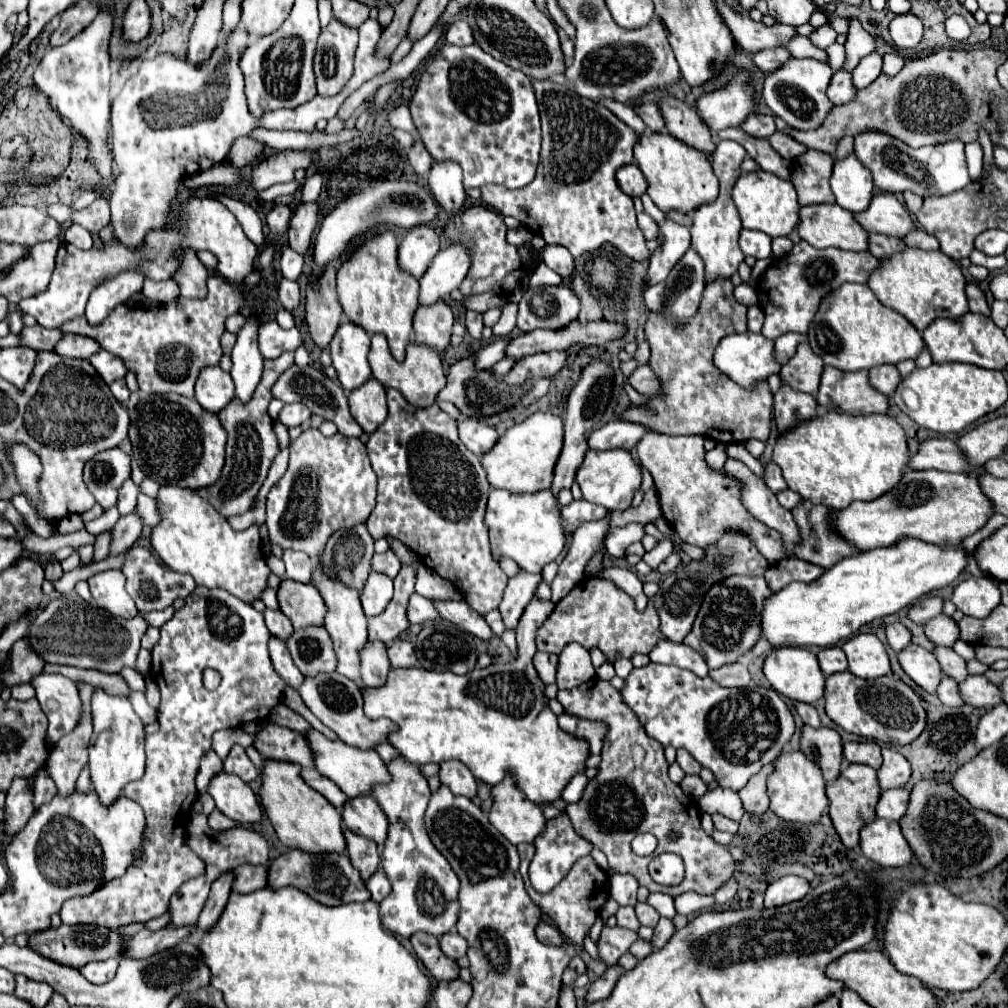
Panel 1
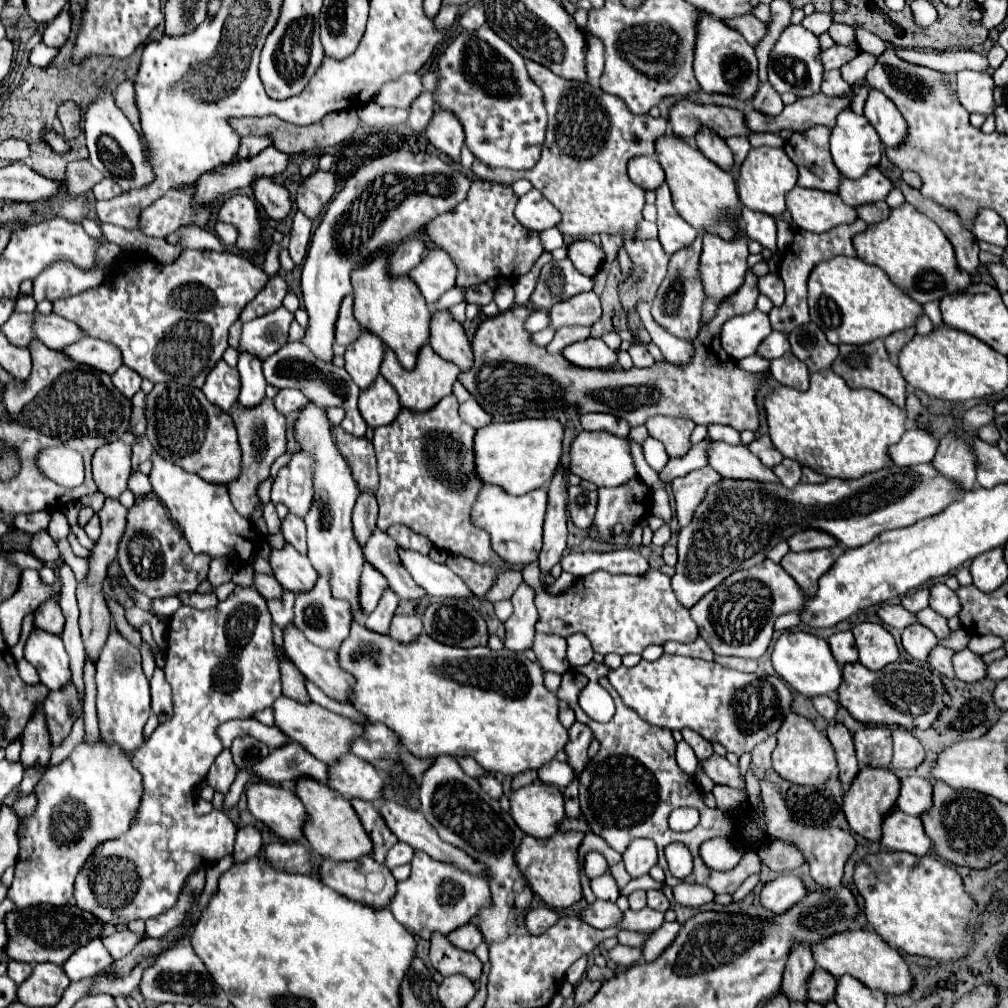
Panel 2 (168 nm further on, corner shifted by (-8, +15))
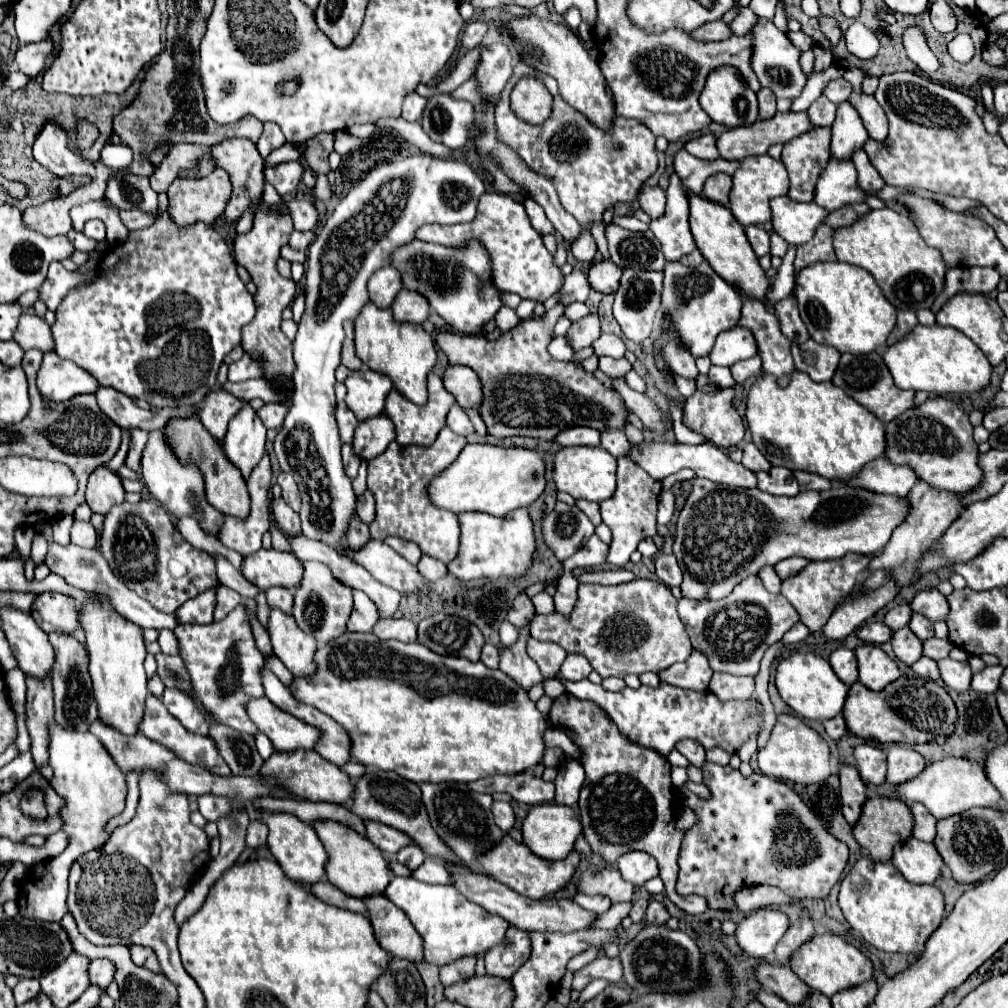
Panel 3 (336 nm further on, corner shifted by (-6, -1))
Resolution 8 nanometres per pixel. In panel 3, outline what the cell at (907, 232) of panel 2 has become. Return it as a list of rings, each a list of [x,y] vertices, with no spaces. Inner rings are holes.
[[[890,208],[872,210],[852,228],[838,228],[834,236],[834,250],[838,260],[868,270],[876,278],[886,300],[898,310],[908,308],[918,312],[922,308],[930,308],[944,290],[946,264],[940,250],[936,252],[936,248],[924,242],[918,226],[908,216]]]

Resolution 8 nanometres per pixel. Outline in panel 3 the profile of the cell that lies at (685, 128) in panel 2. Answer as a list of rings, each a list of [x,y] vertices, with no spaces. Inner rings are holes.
[[[704,134],[704,136],[698,136],[694,140],[688,140],[684,144],[684,150],[694,154],[696,158],[706,158],[706,160],[714,160],[718,158],[718,148],[716,148],[716,136],[714,134]]]

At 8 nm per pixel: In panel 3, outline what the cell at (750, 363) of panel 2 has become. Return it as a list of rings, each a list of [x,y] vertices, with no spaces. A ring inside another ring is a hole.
[[[710,366],[708,378],[710,378],[714,384],[722,386],[722,388],[726,388],[726,386],[736,386],[736,380],[732,378],[732,372],[730,372],[728,368],[722,368],[722,366]]]

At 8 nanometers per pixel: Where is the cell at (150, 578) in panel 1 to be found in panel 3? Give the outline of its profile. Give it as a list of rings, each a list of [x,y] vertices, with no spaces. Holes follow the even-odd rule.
[[[142,500],[138,504],[124,502],[112,508],[104,520],[104,542],[100,538],[100,552],[108,560],[112,572],[130,590],[166,614],[172,614],[180,604],[218,582],[216,568],[212,564],[216,560],[186,542],[178,532],[174,518],[160,508],[156,500]]]

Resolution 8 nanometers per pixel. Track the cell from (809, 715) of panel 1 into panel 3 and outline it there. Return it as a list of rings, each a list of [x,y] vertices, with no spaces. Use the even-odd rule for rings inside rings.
[[[838,714],[838,716],[830,718],[830,720],[824,720],[822,724],[824,724],[824,728],[826,728],[826,734],[828,734],[832,740],[838,740],[838,738],[842,738],[842,736],[848,732],[842,714]]]

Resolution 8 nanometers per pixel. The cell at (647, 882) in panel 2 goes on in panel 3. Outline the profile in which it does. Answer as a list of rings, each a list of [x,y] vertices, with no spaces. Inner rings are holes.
[[[632,901],[612,904],[610,909],[600,915],[598,920],[592,924],[591,929],[618,928],[621,925],[621,921],[629,915],[632,906]]]

